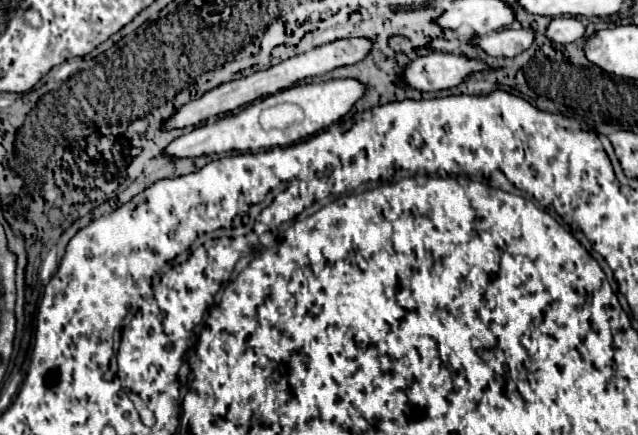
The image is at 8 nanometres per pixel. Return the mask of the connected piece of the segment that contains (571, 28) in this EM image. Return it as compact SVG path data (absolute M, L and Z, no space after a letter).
M560 16L554 18L546 30L546 36L550 40L554 40L556 44L570 44L576 42L580 38L584 38L586 34L586 26L578 20L578 18L570 18L570 16Z

